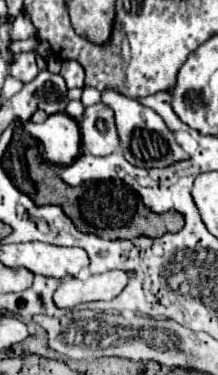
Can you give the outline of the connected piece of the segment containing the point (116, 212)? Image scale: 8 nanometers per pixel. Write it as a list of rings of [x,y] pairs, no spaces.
[[[29,148],[25,152],[27,156],[27,170],[31,180],[37,184],[37,196],[35,204],[55,204],[61,206],[63,212],[69,216],[69,220],[81,230],[81,232],[91,232],[107,240],[133,240],[137,236],[149,236],[149,238],[159,238],[167,232],[179,232],[183,228],[183,216],[179,212],[163,212],[155,214],[151,212],[139,194],[125,186],[123,182],[117,180],[107,180],[107,182],[89,182],[83,186],[69,186],[65,184],[53,170],[51,166],[35,156],[39,154],[37,148]]]

